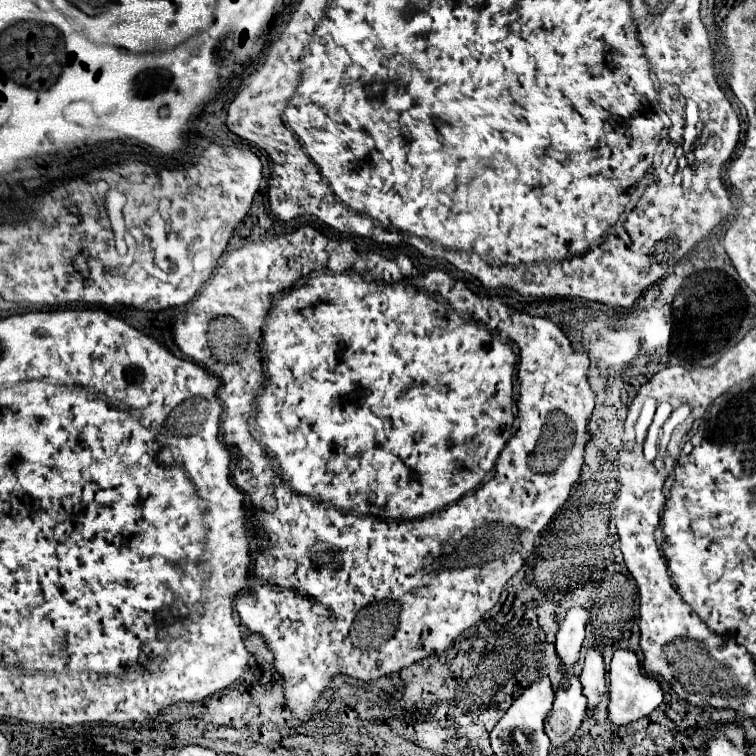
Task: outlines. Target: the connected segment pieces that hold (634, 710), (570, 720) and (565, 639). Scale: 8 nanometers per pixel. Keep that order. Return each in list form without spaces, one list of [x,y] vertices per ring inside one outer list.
[[[620,648],[612,662],[610,662],[610,702],[608,702],[608,722],[616,728],[620,726],[626,726],[630,722],[636,722],[644,716],[648,716],[660,702],[662,702],[662,690],[660,690],[660,684],[646,676],[636,654],[632,650],[626,650],[626,648]]]
[[[578,678],[564,680],[564,684],[558,688],[554,706],[546,716],[544,732],[548,734],[554,748],[562,748],[568,744],[576,730],[580,728],[584,720],[584,696]]]
[[[576,606],[566,614],[566,620],[562,622],[562,626],[556,634],[556,644],[554,646],[556,646],[556,654],[560,658],[562,674],[570,674],[574,664],[578,662],[586,622],[588,622],[588,612],[580,606]]]

